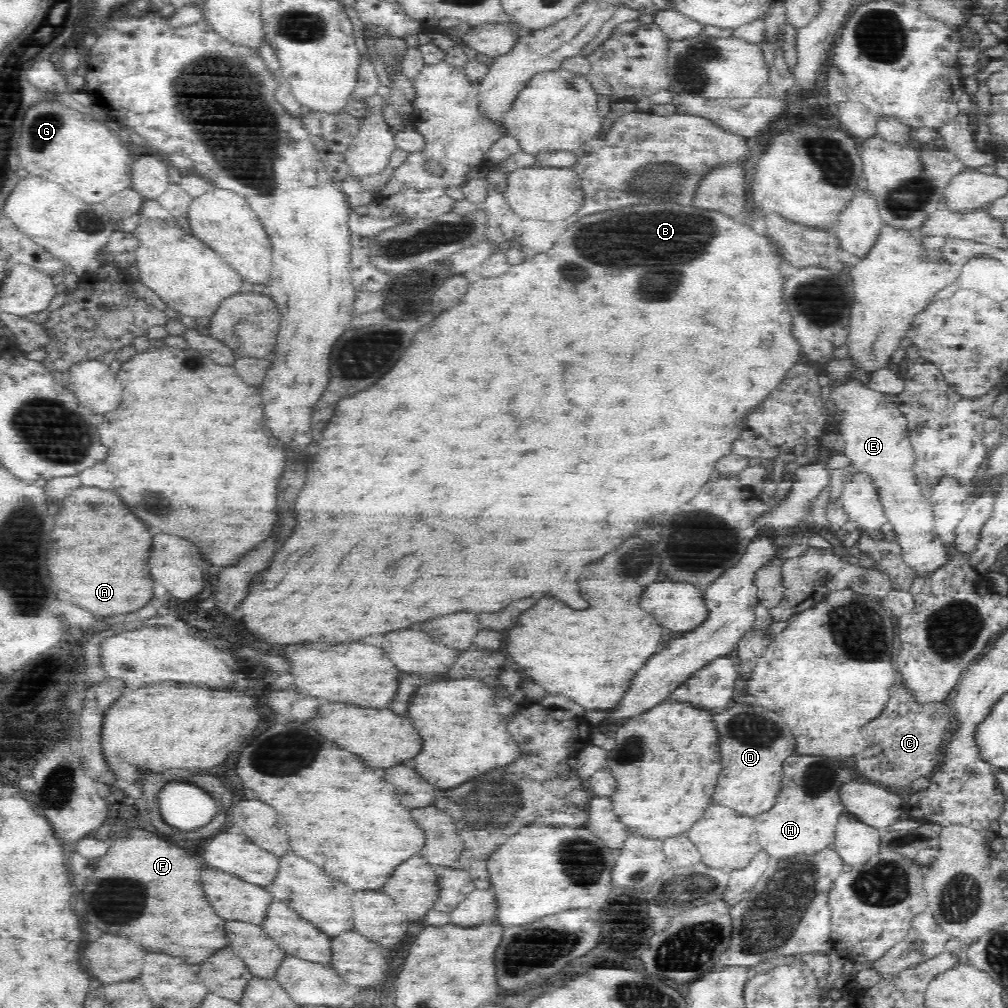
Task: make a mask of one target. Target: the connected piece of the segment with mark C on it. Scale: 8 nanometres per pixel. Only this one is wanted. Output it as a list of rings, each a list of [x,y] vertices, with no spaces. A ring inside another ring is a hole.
[[[896,684],[890,688],[890,698],[884,704],[884,710],[860,728],[864,740],[868,742],[868,748],[860,752],[862,758],[854,766],[862,776],[870,776],[868,780],[874,784],[898,788],[908,786],[912,780],[926,777],[936,770],[941,762],[946,734],[949,738],[956,726],[956,712],[948,706],[946,700],[920,704],[912,696],[910,688]]]

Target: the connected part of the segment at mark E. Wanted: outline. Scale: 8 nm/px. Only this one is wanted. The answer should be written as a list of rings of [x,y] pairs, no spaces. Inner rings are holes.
[[[838,384],[833,386],[831,394],[830,405],[841,417],[838,428],[844,436],[844,454],[852,460],[852,466],[856,470],[874,476],[874,482],[880,488],[884,512],[894,526],[897,543],[901,546],[904,562],[914,567],[917,573],[931,573],[942,566],[951,554],[946,544],[934,534],[930,506],[920,496],[920,486],[914,484],[914,476],[910,472],[914,454],[906,432],[906,418],[902,416],[891,396],[874,392],[864,384]]]

